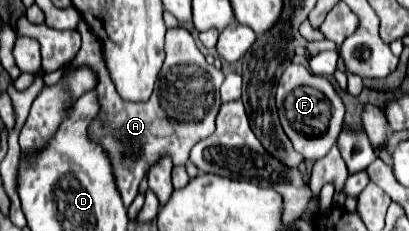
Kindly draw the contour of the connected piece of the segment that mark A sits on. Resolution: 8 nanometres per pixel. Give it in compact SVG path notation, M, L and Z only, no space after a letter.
M80 21L76 29L81 35L82 45L76 59L72 59L72 69L78 65L90 65L98 73L96 93L100 97L100 113L88 125L88 133L108 151L118 191L124 205L128 207L138 193L138 185L144 179L144 173L148 173L148 167L154 165L160 155L170 155L174 165L184 165L192 145L212 133L216 113L220 109L220 85L224 81L224 73L214 65L206 65L204 55L200 55L192 35L184 27L172 27L166 31L166 61L150 101L128 103L118 95L110 79L108 67L104 65L100 39L84 21Z

